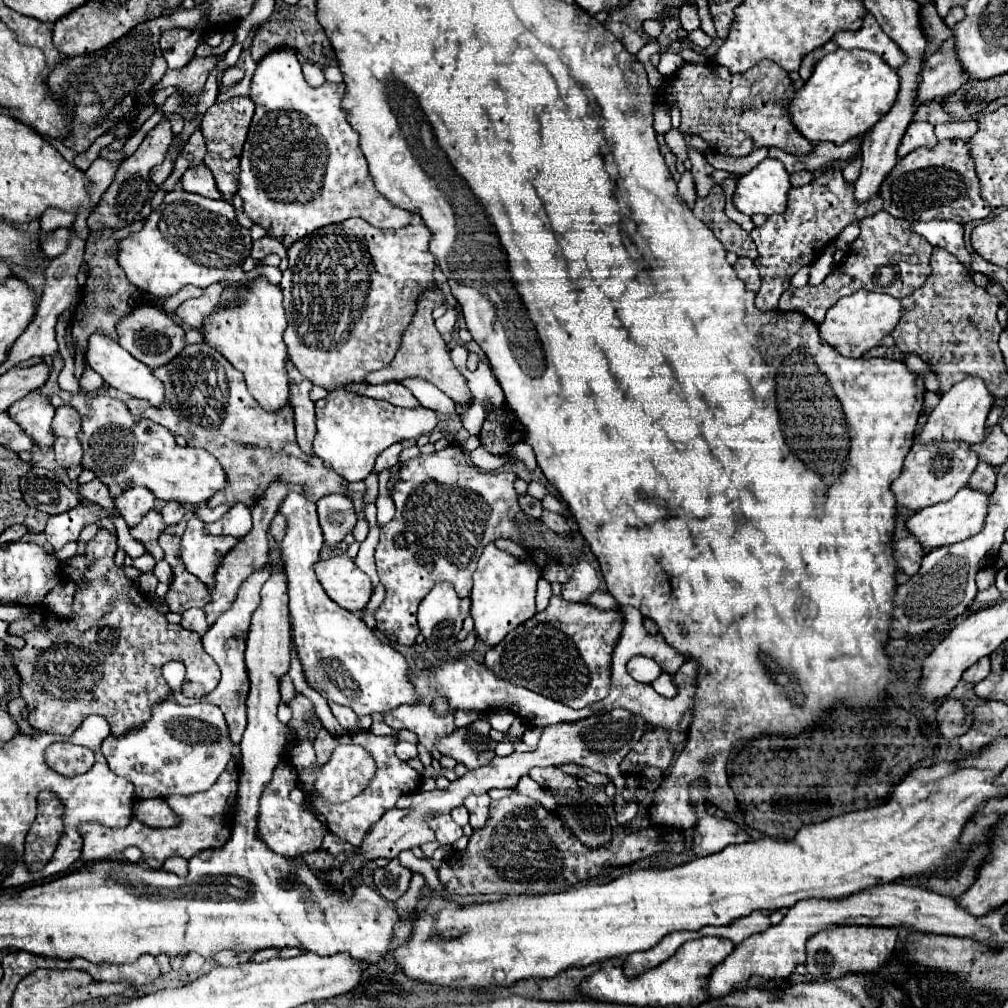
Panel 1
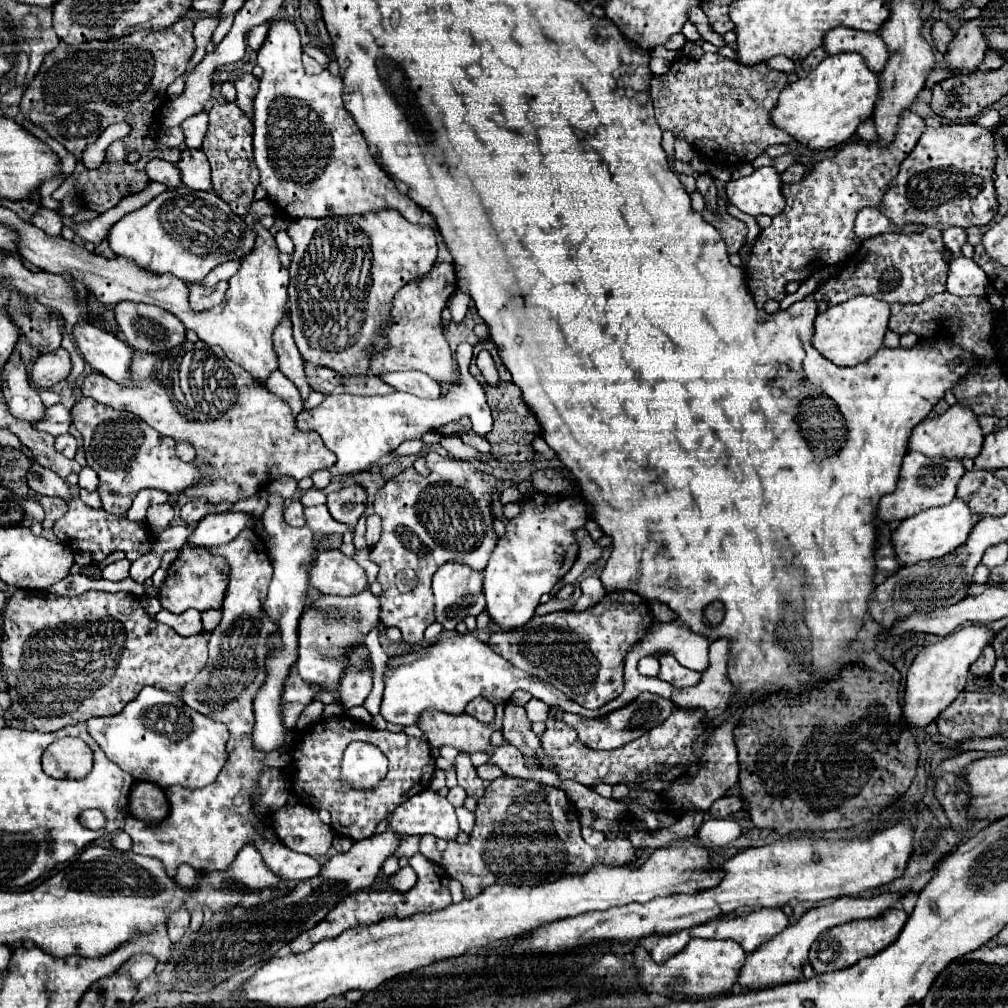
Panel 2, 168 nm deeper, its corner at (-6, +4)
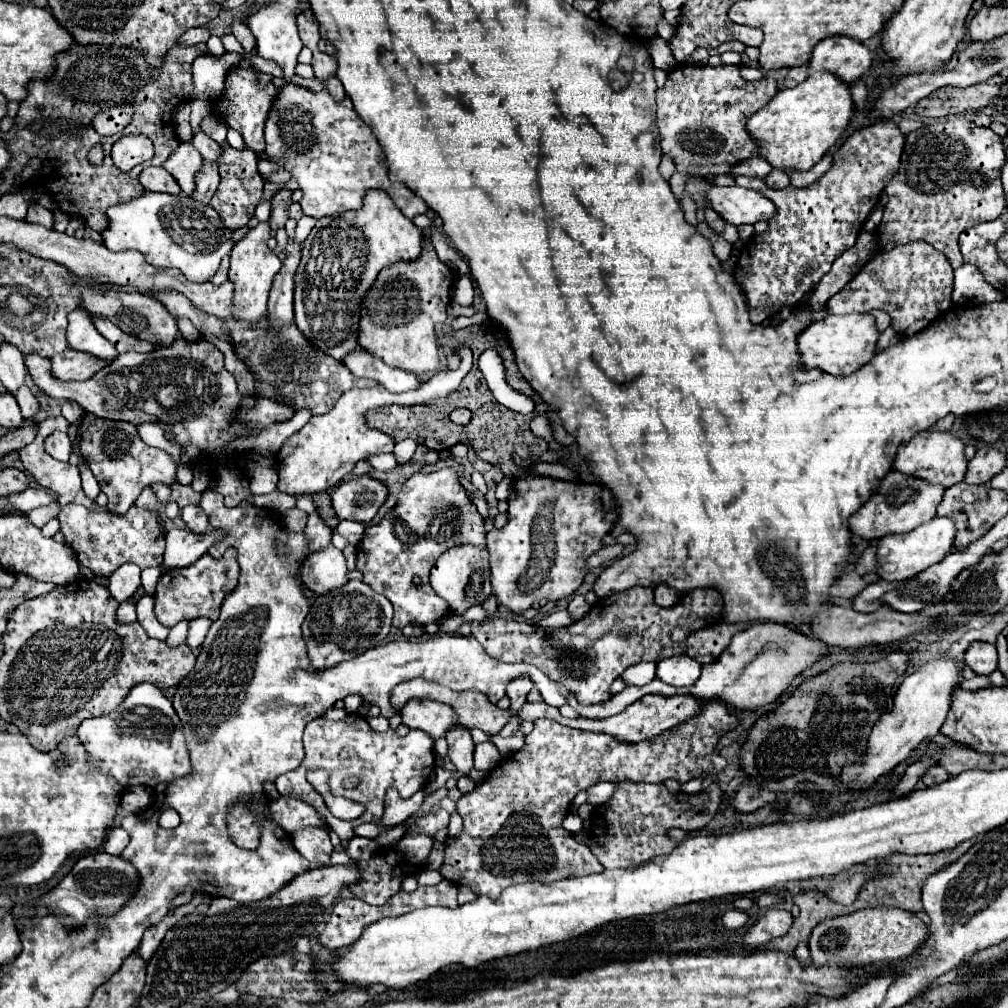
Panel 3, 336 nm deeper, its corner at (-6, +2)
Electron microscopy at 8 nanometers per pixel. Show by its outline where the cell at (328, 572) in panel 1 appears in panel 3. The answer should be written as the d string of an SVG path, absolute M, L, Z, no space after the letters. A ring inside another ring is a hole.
M333 545L319 553L313 553L311 557L305 557L301 563L301 581L317 595L341 589L349 581L347 573L347 561L343 553Z

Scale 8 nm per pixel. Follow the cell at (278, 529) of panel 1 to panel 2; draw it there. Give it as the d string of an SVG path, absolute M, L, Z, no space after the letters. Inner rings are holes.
M291 501L285 509L285 521L293 527L303 527L305 519L303 519L303 505L299 501Z

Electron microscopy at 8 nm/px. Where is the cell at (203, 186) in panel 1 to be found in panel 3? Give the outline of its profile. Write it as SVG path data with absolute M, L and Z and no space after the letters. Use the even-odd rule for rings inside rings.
M181 143L169 161L163 163L163 167L177 179L181 191L185 195L191 195L195 191L195 175L203 167L203 159L191 143Z

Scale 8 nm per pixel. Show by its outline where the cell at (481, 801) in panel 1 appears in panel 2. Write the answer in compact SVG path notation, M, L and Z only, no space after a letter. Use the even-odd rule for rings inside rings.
M459 753L455 759L455 773L459 779L459 785L467 791L467 795L475 795L477 799L483 797L485 789L483 789L483 781L477 777L477 771L469 759L469 755Z

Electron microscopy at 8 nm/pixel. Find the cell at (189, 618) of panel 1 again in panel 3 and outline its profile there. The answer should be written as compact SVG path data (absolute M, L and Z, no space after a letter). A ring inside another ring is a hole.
M179 621L175 627L171 627L167 643L169 645L181 645L181 643L185 643L187 631L189 631L189 621Z

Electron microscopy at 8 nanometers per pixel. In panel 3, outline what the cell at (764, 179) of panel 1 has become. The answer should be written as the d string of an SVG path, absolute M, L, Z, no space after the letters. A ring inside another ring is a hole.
M739 185L731 187L711 187L707 193L707 199L711 203L711 209L715 209L725 221L733 225L743 223L757 223L757 221L769 221L777 209L775 205L755 189L745 189Z

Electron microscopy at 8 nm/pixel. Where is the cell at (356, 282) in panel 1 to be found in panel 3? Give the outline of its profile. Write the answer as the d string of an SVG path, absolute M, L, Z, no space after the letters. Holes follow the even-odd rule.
M371 189L363 201L363 207L357 211L319 219L301 245L301 263L295 273L295 325L305 339L337 361L343 361L347 353L355 351L359 345L359 313L363 297L375 283L375 277L381 269L399 261L415 261L421 255L421 241L423 237L419 227L415 227L413 221L409 221L383 191Z

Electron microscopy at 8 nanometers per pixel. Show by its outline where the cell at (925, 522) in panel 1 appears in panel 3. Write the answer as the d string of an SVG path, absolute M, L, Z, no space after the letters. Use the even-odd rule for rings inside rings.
M933 517L909 533L891 533L883 537L877 545L877 561L879 561L877 573L885 581L903 581L907 577L913 577L925 571L927 567L943 561L943 557L953 549L953 541L955 541L955 521L951 517Z

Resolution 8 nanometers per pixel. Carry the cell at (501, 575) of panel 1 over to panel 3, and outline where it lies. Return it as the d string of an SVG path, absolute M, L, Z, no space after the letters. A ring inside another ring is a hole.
M521 477L513 479L509 493L509 521L503 529L491 529L487 533L487 551L491 565L491 585L497 603L507 607L513 615L521 615L539 597L547 601L569 597L585 577L585 561L591 553L599 551L601 537L611 531L617 519L617 505L613 495L601 485L585 485L579 481L559 481L549 477Z

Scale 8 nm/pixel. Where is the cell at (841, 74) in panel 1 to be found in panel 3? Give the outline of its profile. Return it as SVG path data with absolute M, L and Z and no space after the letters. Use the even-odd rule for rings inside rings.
M817 71L797 87L777 91L777 95L747 121L747 131L759 141L759 155L767 157L771 165L783 171L807 171L837 143L851 117L851 85L835 73Z

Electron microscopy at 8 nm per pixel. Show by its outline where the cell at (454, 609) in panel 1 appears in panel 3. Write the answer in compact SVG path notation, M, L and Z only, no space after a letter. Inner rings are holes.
M455 547L443 553L435 567L431 569L431 587L433 591L449 603L449 609L455 615L463 615L471 605L483 603L491 595L489 583L489 563L487 563L487 549L473 549L473 547Z

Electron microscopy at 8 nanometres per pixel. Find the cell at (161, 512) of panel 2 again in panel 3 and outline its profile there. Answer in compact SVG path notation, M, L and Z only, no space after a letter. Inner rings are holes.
M147 487L147 489L143 489L143 493L139 495L139 499L135 501L135 505L137 507L143 507L143 509L147 509L147 511L151 511L151 513L159 513L159 501L157 501L157 497L153 495L153 491Z

